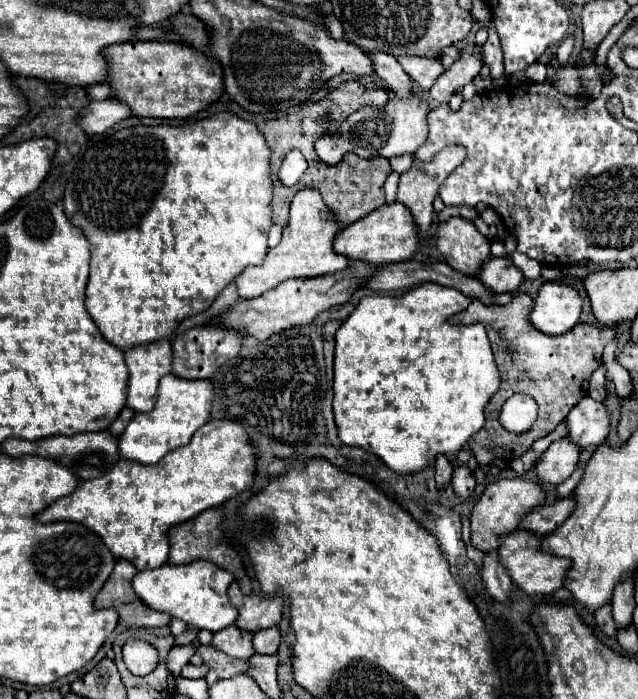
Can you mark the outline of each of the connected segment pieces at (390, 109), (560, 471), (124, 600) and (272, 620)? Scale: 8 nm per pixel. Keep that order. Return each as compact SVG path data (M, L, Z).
M392 95L384 107L360 107L348 119L336 129L334 133L324 133L316 143L316 155L328 163L334 165L338 163L346 153L356 153L356 155L384 155L384 157L394 157L394 155L412 155L416 149L426 141L428 137L428 113L430 105L422 97L396 97Z
M568 437L554 441L536 463L538 481L550 483L550 485L560 485L562 481L566 481L576 469L578 453L580 453L580 447L572 445Z
M122 559L116 563L110 579L96 597L96 609L116 609L120 623L126 627L162 627L168 625L172 617L168 613L156 613L148 609L140 597L132 593L132 577L136 569L130 561Z
M234 581L228 589L230 601L238 609L236 625L240 629L246 629L250 633L274 627L282 619L284 601L282 597L258 597L258 595L244 595L240 591L240 585Z

